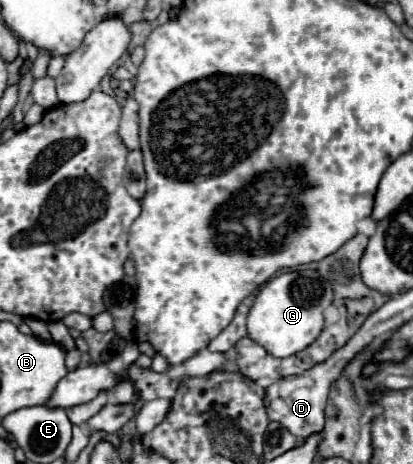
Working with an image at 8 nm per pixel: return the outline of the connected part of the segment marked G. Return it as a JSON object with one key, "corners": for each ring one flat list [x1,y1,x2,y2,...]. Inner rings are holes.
{"corners":[[289,271,267,281,247,315,247,335,273,357,289,357,311,345,323,329,323,309,331,305,333,289,317,271]]}

